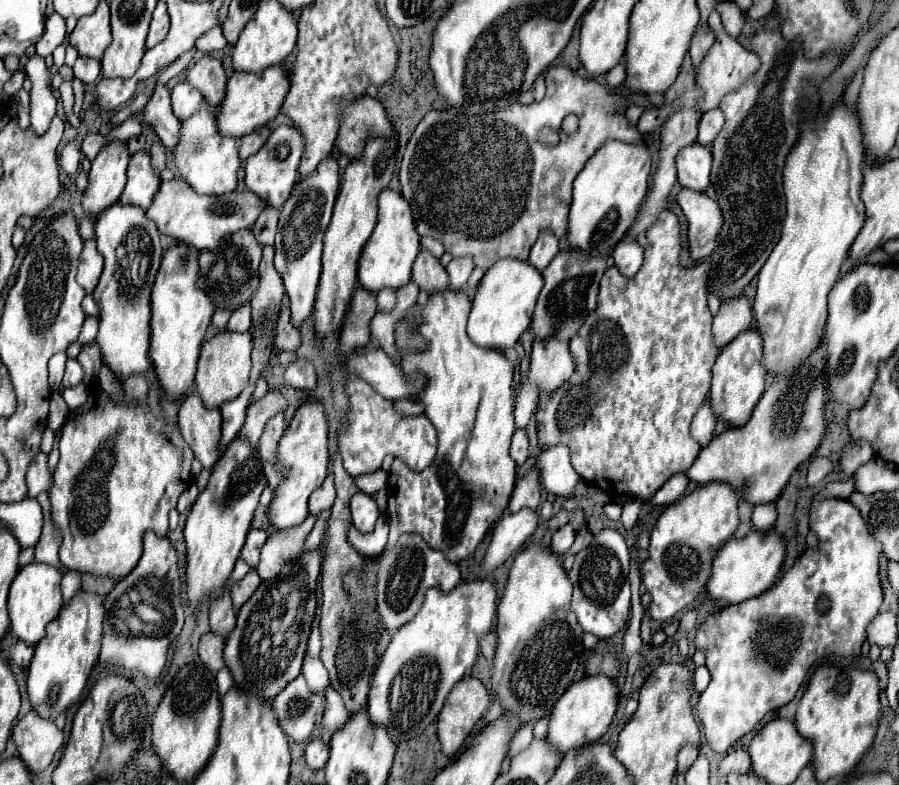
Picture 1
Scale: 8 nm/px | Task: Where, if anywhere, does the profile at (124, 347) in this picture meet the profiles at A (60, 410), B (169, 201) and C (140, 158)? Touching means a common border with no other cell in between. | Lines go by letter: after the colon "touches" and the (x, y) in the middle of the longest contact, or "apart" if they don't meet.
A: apart
B: touches (153, 222)
C: touches (133, 204)

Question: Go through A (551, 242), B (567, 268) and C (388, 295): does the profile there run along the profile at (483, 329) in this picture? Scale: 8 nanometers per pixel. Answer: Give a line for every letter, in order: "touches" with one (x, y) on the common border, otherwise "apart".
A: touches (533, 266)
B: touches (537, 299)
C: apart

